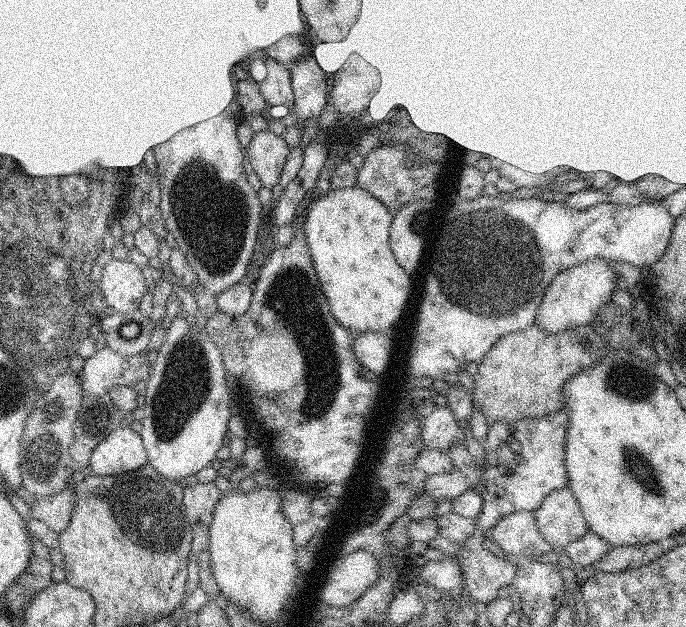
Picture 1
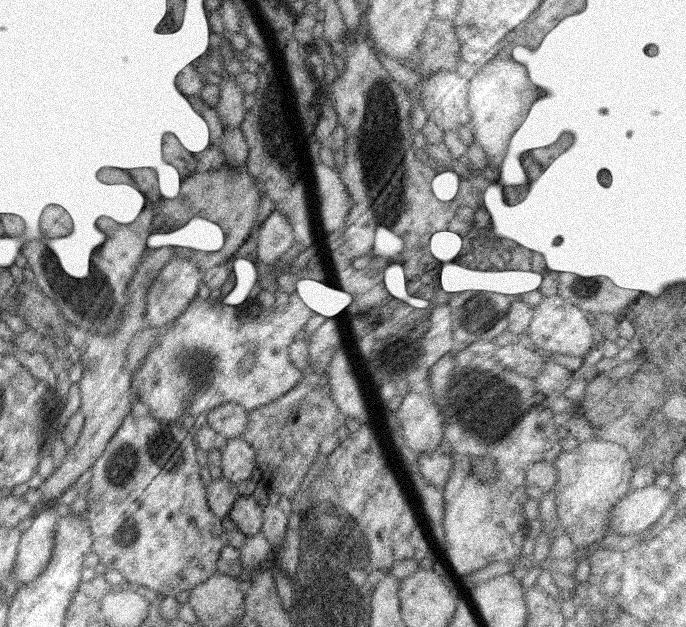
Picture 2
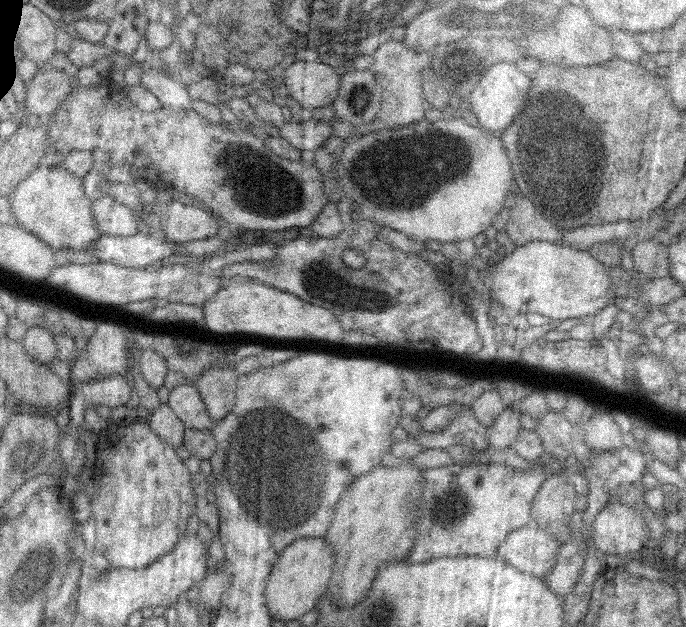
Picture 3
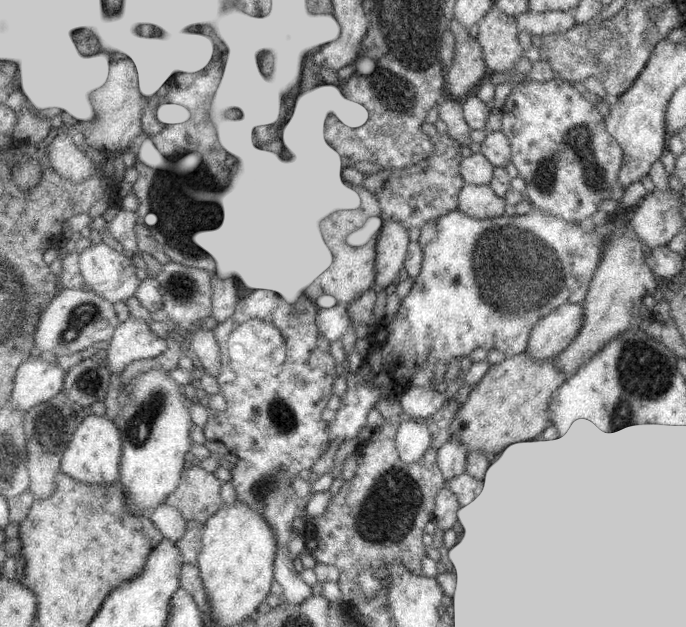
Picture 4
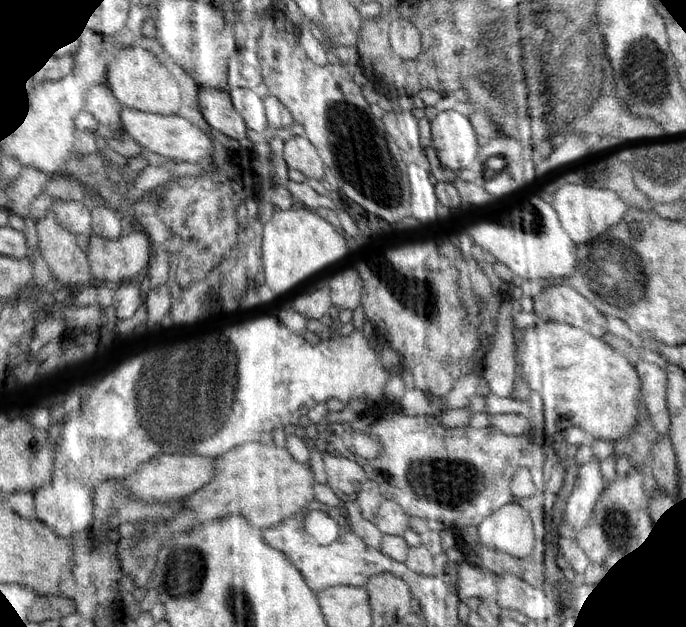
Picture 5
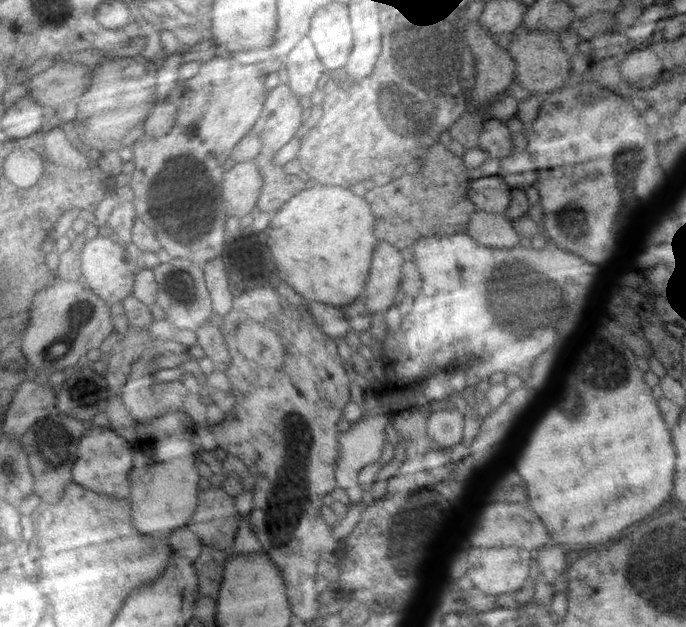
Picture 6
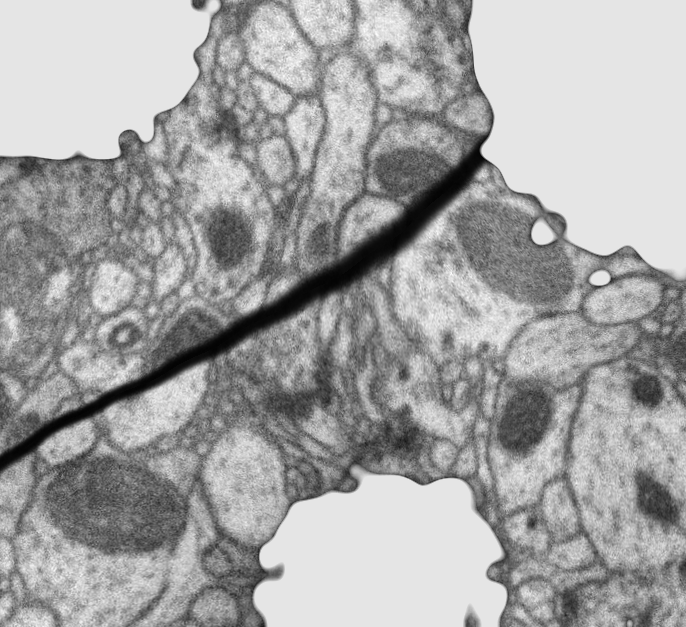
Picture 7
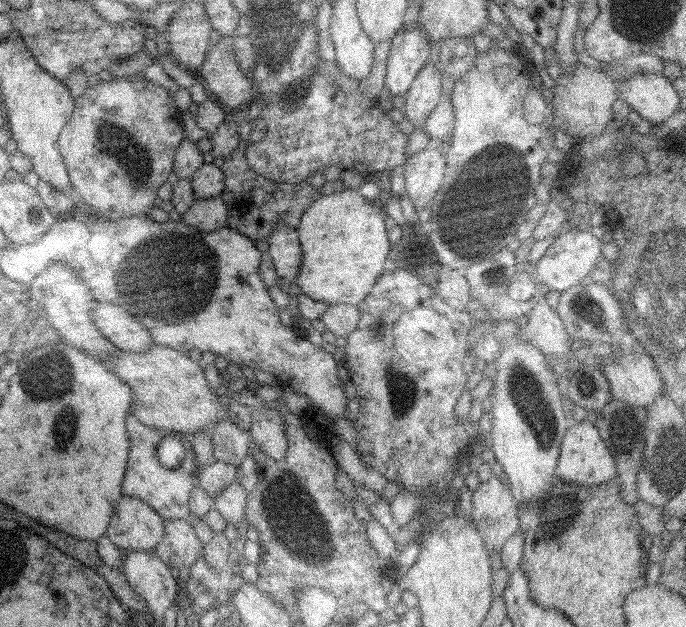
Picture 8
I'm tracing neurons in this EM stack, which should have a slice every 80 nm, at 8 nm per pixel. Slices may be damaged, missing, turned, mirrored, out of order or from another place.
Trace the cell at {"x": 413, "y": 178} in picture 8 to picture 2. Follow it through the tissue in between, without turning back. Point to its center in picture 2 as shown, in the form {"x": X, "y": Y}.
{"x": 418, "y": 425}

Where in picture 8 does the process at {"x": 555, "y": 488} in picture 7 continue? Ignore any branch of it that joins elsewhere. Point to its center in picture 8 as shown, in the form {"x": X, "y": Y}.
{"x": 136, "y": 526}

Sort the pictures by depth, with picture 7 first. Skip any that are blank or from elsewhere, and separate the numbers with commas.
7, 3, 1, 5, 8, 4, 6, 2

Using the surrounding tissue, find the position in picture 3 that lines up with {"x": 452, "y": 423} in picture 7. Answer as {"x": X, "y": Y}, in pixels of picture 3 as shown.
{"x": 453, "y": 418}

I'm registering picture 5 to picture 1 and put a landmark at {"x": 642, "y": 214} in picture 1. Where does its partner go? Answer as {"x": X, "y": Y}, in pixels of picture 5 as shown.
{"x": 49, "y": 481}

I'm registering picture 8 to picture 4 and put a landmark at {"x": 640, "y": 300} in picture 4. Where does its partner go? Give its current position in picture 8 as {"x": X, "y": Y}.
{"x": 50, "y": 305}

